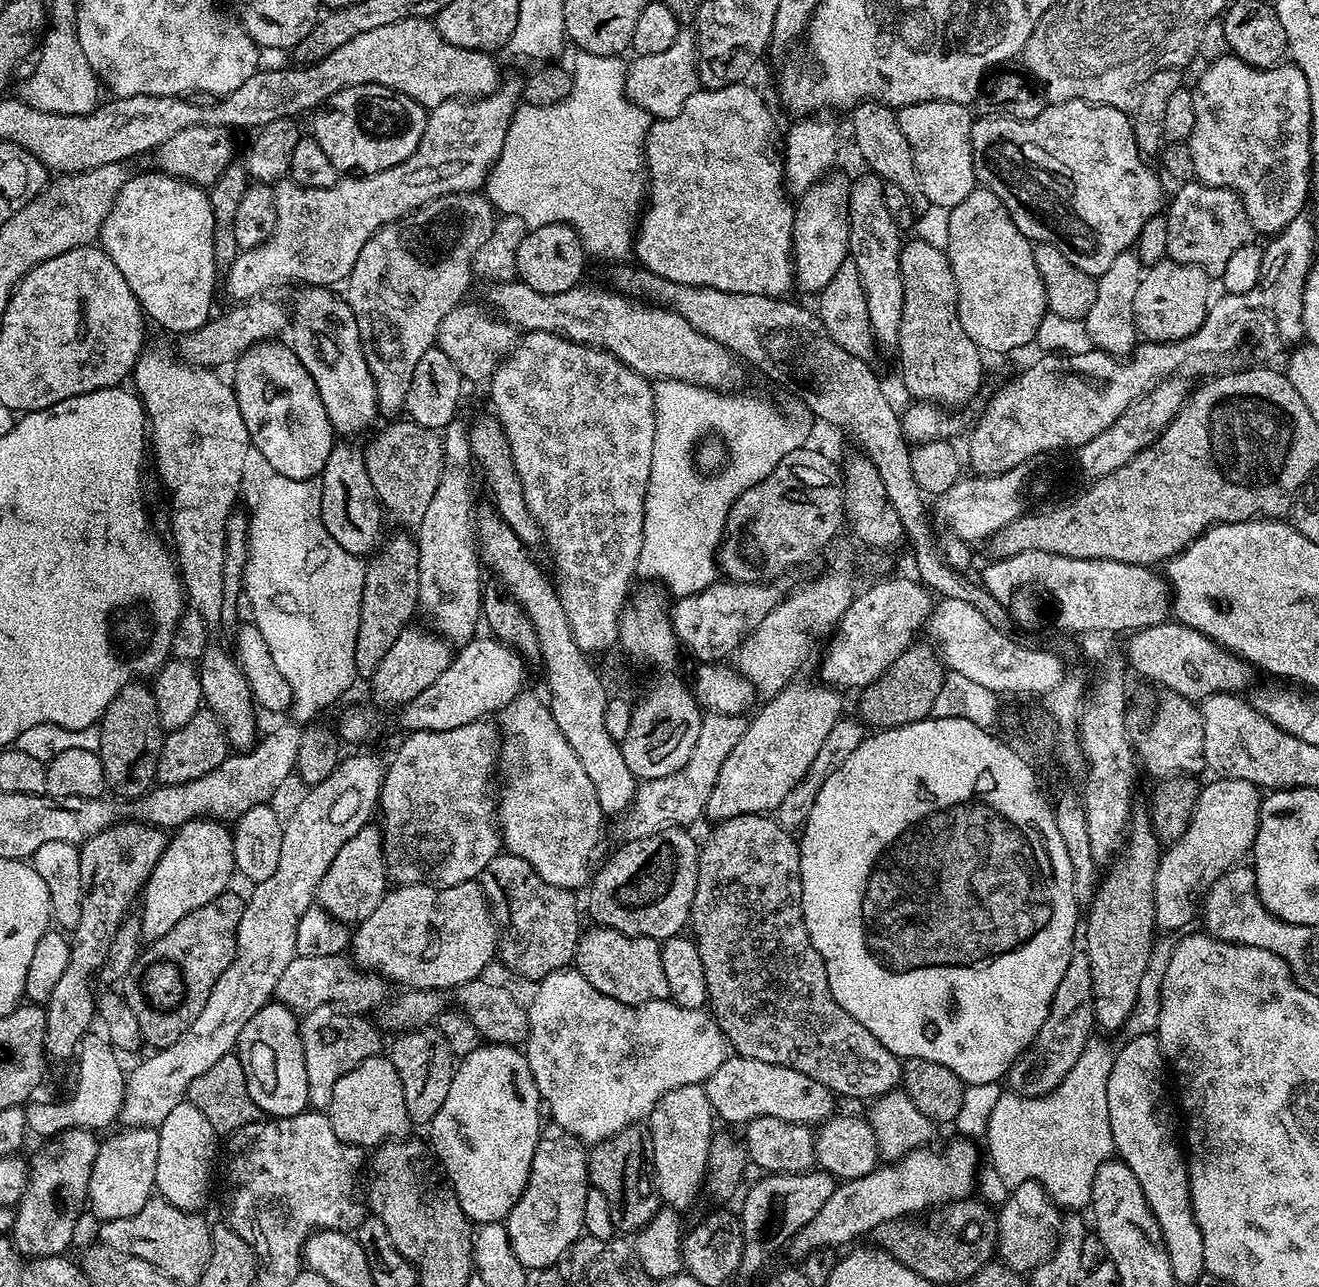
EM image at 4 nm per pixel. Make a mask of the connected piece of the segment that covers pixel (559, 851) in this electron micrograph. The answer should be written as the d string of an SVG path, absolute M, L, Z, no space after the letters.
M525 690L514 697L509 704L504 705L498 716L498 724L503 732L498 764L502 776L504 772L504 789L498 795L496 805L500 838L503 847L511 855L534 866L542 882L569 890L583 889L594 875L592 860L601 859L600 843L604 840L606 817L586 769L582 767L582 762L578 762L578 754L570 748L570 742L566 742L562 730L558 730L551 707L545 701L543 704L538 697L531 696L530 692Z

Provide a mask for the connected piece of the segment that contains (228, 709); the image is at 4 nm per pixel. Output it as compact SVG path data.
M209 642L202 658L198 661L200 685L204 695L203 703L207 711L212 712L220 720L220 727L224 730L224 737L228 739L229 747L237 751L247 751L257 743L256 712L257 705L252 699L250 686L243 676L242 670L236 663L233 653L228 652L222 645Z

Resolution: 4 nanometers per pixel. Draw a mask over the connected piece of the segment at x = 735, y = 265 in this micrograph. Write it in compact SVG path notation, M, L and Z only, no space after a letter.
M748 84L705 87L686 98L682 114L653 123L646 145L650 179L634 237L634 256L643 267L675 284L784 298L794 288L792 220L796 209L784 179L776 120L767 102Z

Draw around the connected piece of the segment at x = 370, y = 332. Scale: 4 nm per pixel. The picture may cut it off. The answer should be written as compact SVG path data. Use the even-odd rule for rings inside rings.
M483 191L474 192L455 192L454 194L446 194L442 198L438 198L434 202L430 202L426 206L422 206L417 212L410 216L398 220L394 224L387 224L381 228L379 232L373 234L366 242L366 246L362 246L362 254L358 254L358 262L354 262L354 270L349 274L346 287L346 299L350 310L354 314L354 318L358 322L358 334L362 342L362 354L366 358L366 366L370 366L370 374L374 378L374 386L376 387L376 406L381 417L396 418L401 415L404 399L406 398L406 390L410 390L410 378L414 378L414 366L418 366L418 361L422 358L422 354L426 354L426 350L430 350L436 344L436 335L438 334L438 326L442 326L442 318L446 318L446 314L450 314L450 310L457 308L465 299L464 296L468 292L468 287L474 281L474 273L472 263L474 262L474 254L478 254L478 250L486 242L486 238L490 238L490 234L496 229L498 213L493 207L491 200Z

